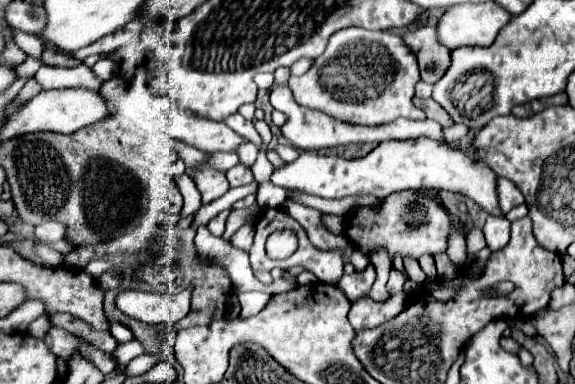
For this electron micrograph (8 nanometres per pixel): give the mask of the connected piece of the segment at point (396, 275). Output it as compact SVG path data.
M391 270L391 274L389 274L389 282L387 282L387 290L391 292L391 294L397 294L397 292L401 292L403 290L403 284L405 284L405 276L399 272L399 270Z

